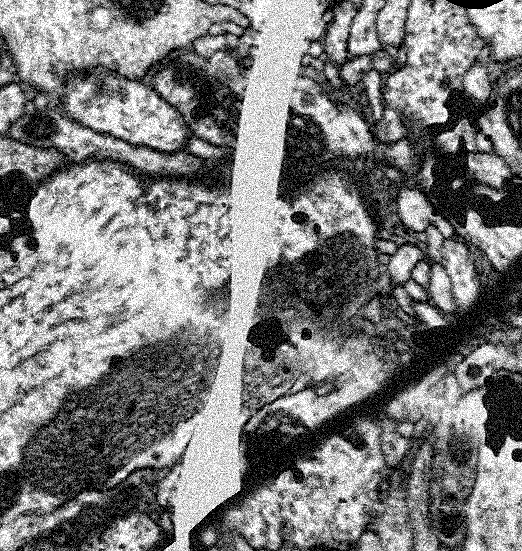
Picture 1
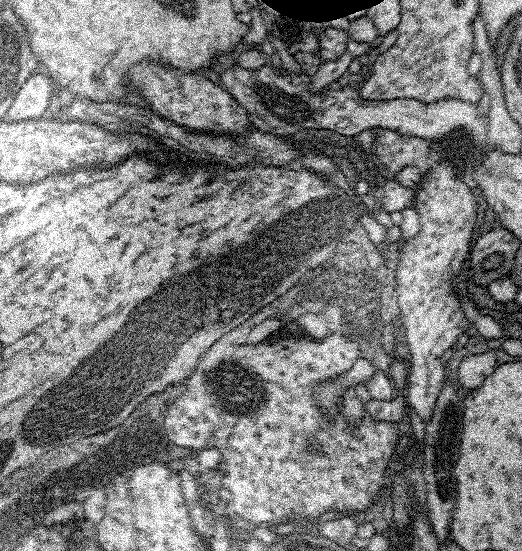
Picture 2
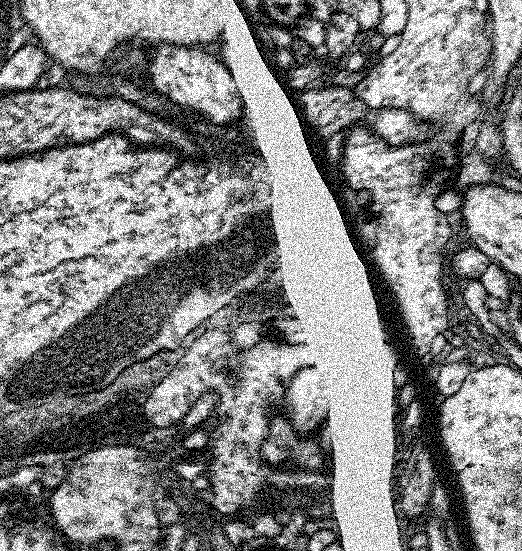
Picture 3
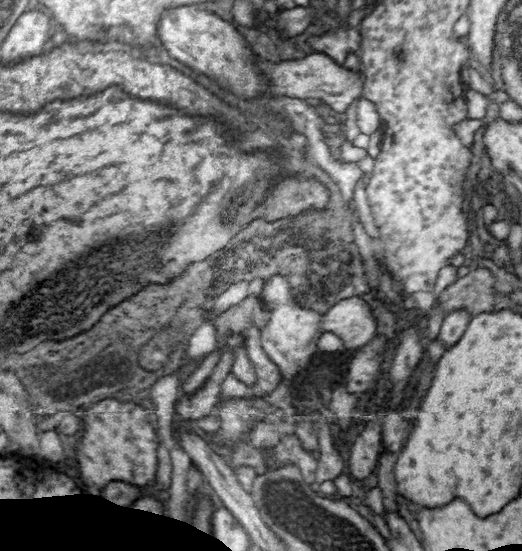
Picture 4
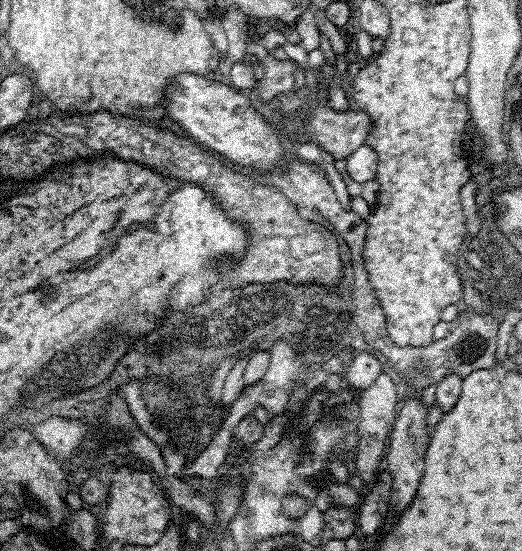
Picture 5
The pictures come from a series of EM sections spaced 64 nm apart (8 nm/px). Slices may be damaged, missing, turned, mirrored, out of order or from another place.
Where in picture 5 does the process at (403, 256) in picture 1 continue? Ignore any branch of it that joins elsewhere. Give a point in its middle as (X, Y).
(362, 165)

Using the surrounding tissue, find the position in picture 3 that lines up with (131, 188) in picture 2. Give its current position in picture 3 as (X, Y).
(110, 161)

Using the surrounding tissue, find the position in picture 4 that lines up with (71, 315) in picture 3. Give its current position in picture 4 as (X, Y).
(40, 265)

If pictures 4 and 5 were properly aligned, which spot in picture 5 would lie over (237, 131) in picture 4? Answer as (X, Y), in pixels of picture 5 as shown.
(233, 190)

